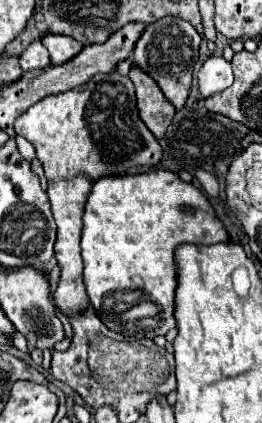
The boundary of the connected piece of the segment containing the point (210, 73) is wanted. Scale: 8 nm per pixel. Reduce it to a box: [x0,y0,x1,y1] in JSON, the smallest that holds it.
[198,54,234,98]

